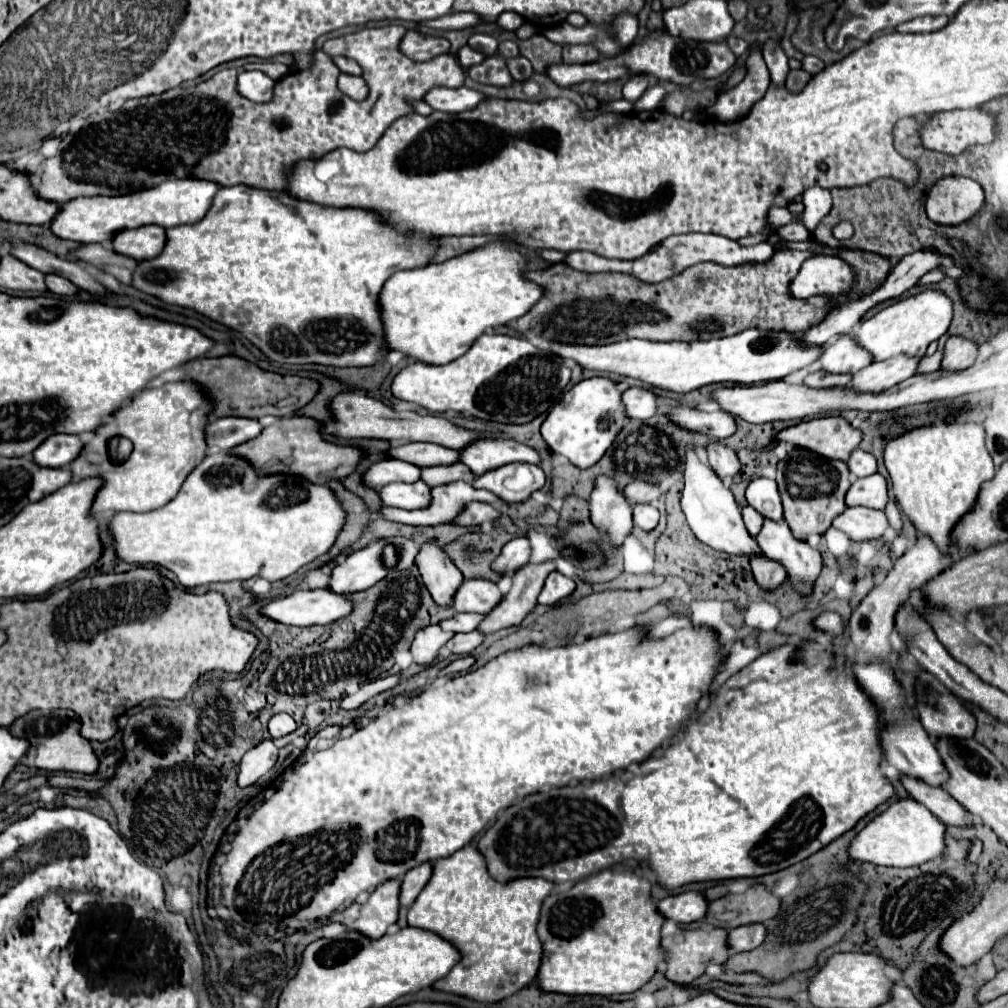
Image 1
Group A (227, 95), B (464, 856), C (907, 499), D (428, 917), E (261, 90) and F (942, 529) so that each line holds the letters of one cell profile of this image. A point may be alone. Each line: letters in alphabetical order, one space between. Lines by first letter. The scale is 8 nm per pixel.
A
B D
C F
E

